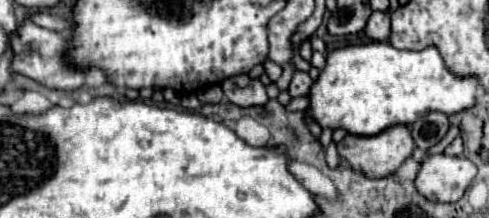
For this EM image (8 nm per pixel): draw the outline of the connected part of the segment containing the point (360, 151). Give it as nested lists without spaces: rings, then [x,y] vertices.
[[[397,124],[397,126],[391,126],[387,130],[383,130],[381,134],[377,136],[353,136],[353,134],[347,134],[339,144],[337,144],[337,150],[339,150],[339,156],[355,170],[355,172],[361,172],[365,174],[367,178],[383,178],[383,176],[389,176],[393,174],[413,152],[413,138],[409,134],[409,128],[403,126],[403,124]]]

